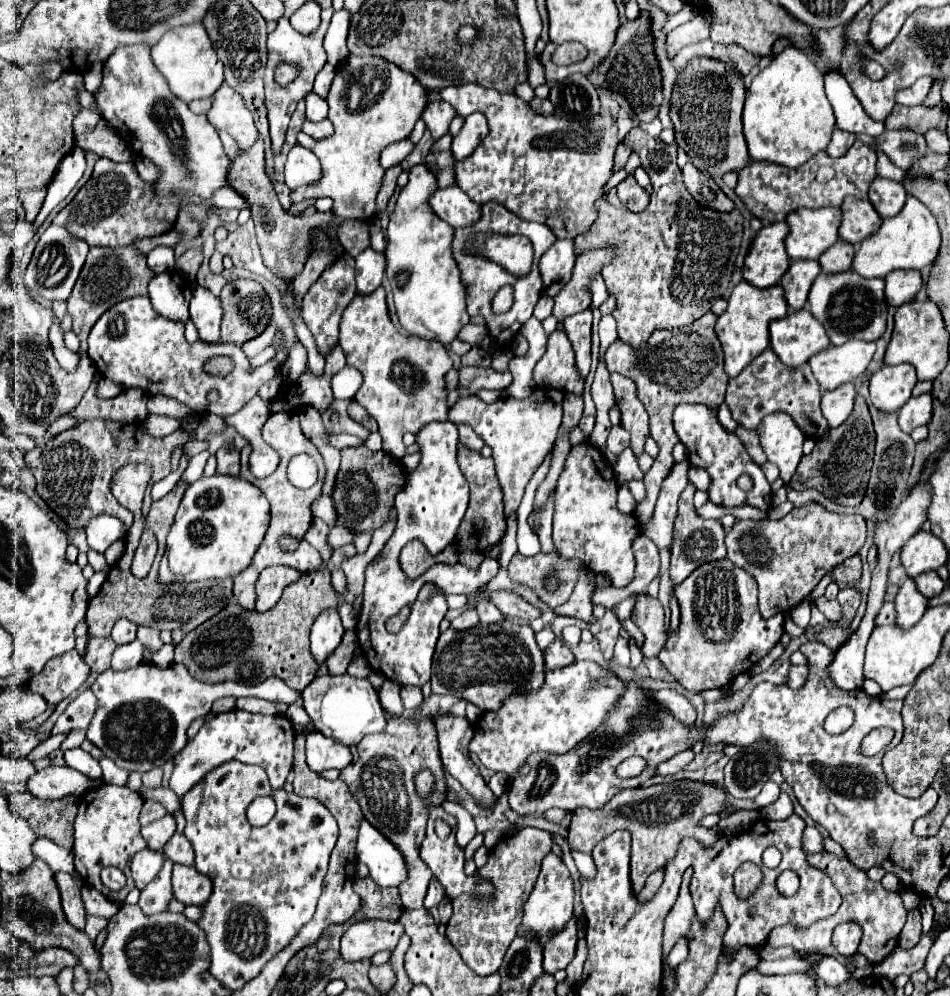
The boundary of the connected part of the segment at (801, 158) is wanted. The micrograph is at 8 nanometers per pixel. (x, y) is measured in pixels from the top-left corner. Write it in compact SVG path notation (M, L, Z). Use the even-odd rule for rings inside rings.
M787 46L751 82L747 100L745 100L745 108L743 108L743 134L747 140L747 150L749 150L751 162L773 162L779 166L797 168L797 166L805 164L811 156L815 156L817 152L827 148L833 126L835 126L833 110L831 110L831 104L823 90L823 70L819 70L801 50Z

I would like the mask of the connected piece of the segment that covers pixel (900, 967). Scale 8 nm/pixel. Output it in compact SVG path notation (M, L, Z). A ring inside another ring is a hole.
M921 938L921 942L911 950L897 948L897 952L893 952L893 956L887 956L881 964L875 964L873 972L879 976L885 976L889 980L893 980L899 974L919 972L925 966L925 958L929 954L931 944L933 944L933 938Z

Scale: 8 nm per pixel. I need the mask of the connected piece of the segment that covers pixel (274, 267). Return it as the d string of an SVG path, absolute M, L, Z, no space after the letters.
M261 136L257 138L257 142L251 148L241 150L239 156L231 162L229 174L227 174L227 184L233 190L237 190L247 200L247 204L251 208L251 216L255 222L255 234L257 234L257 242L261 248L263 264L283 280L285 280L285 276L297 276L303 270L303 264L307 260L311 226L331 224L334 218L333 214L329 211L315 213L313 216L295 218L295 216L289 216L281 208L277 194L273 190L273 184L271 184L267 170L265 170L265 154L263 154L263 138Z

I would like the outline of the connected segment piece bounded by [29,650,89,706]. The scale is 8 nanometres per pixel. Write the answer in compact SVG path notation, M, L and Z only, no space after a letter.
M69 650L49 660L45 668L37 676L33 676L29 688L41 694L47 704L57 706L87 680L87 674L89 666L83 662L81 654L77 650Z

